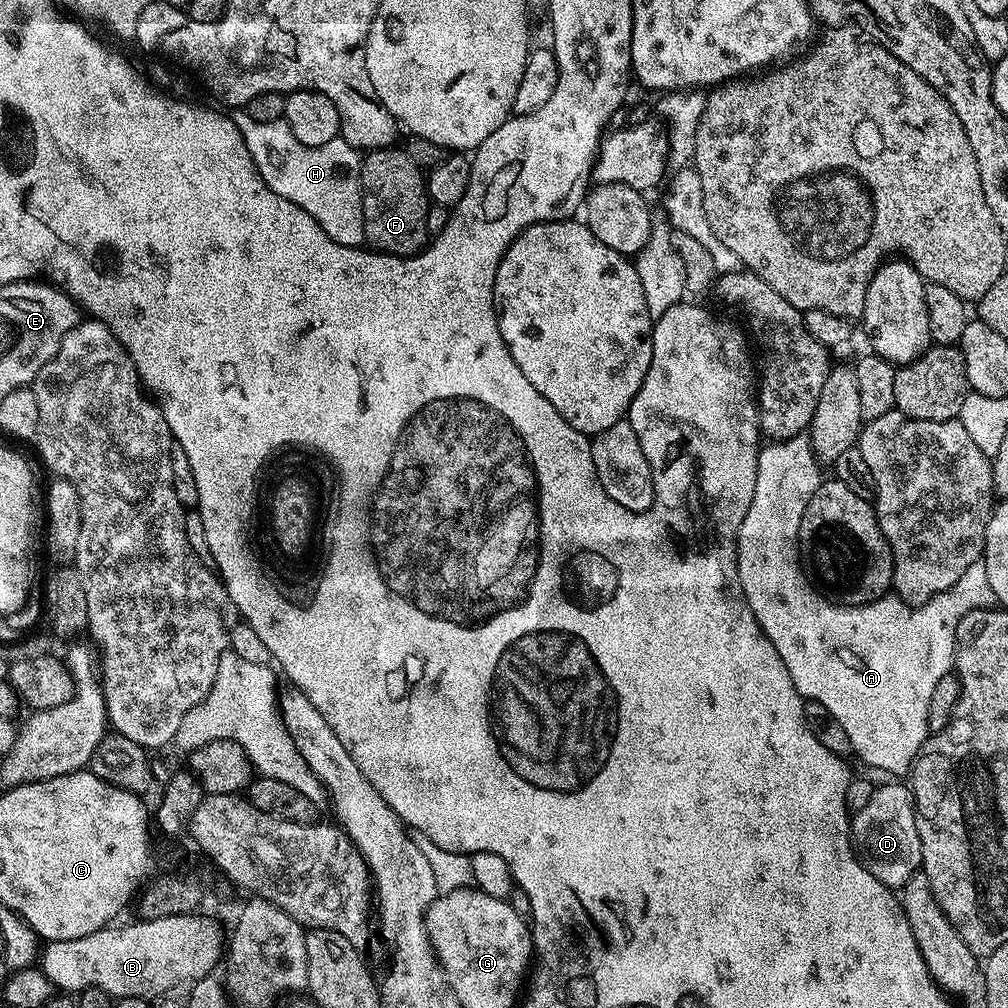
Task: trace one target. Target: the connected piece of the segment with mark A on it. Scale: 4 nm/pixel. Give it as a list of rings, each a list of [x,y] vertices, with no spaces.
[[[807,435],[791,436],[788,440],[768,442],[761,447],[758,458],[758,474],[754,482],[754,498],[750,502],[750,510],[746,510],[746,518],[742,518],[742,526],[738,530],[738,538],[736,539],[736,565],[740,571],[740,585],[754,618],[762,626],[766,638],[770,638],[770,642],[774,642],[774,650],[778,650],[778,658],[782,658],[782,662],[786,662],[786,670],[790,670],[790,682],[794,682],[798,694],[803,696],[805,701],[823,706],[836,719],[838,726],[842,726],[842,730],[846,730],[846,738],[850,738],[850,746],[855,759],[860,759],[862,763],[869,764],[870,767],[877,768],[880,772],[893,772],[896,775],[893,777],[900,778],[903,777],[900,776],[903,772],[905,775],[911,769],[921,748],[924,747],[924,741],[930,735],[928,730],[930,698],[934,694],[934,686],[938,686],[941,678],[953,671],[956,658],[956,632],[932,632],[932,628],[912,628],[912,620],[908,618],[909,605],[901,603],[896,598],[875,600],[869,604],[842,605],[833,602],[827,595],[818,591],[817,585],[810,579],[802,559],[800,527],[802,526],[802,518],[806,514],[806,506],[810,506],[810,498],[814,498],[814,494],[822,482],[820,469],[822,469],[822,464],[817,459],[816,452]]]

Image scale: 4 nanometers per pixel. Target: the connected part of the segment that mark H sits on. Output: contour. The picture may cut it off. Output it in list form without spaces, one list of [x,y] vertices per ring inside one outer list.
[[[244,110],[233,111],[231,118],[246,142],[246,150],[250,150],[250,158],[254,158],[258,174],[274,194],[306,210],[334,242],[345,244],[347,248],[365,243],[360,185],[362,156],[357,148],[339,138],[322,146],[302,146],[302,142],[294,138],[294,130],[290,130],[282,118],[258,122]]]

